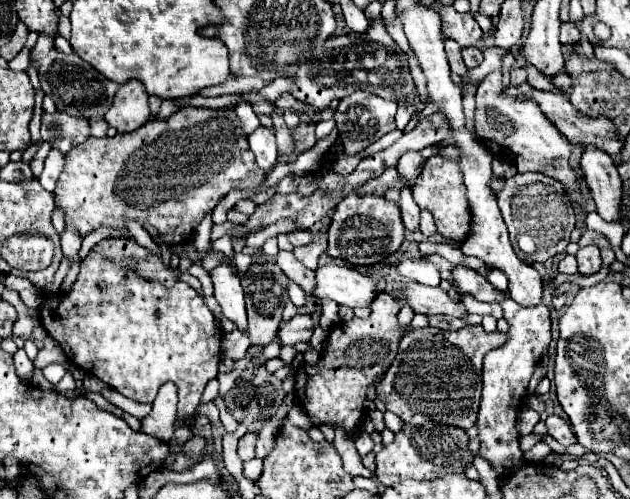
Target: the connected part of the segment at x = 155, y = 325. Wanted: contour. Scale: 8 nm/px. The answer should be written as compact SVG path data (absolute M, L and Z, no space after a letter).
M91 255L85 257L85 263L81 263L79 277L67 293L43 295L39 317L47 333L63 347L73 365L85 369L87 375L97 375L97 379L105 381L109 387L133 401L153 401L159 387L167 381L173 381L179 393L177 419L195 415L205 385L217 377L223 331L215 325L213 313L205 305L203 297L183 281L177 281L173 287L163 287L137 277L125 265L103 261L99 255Z

